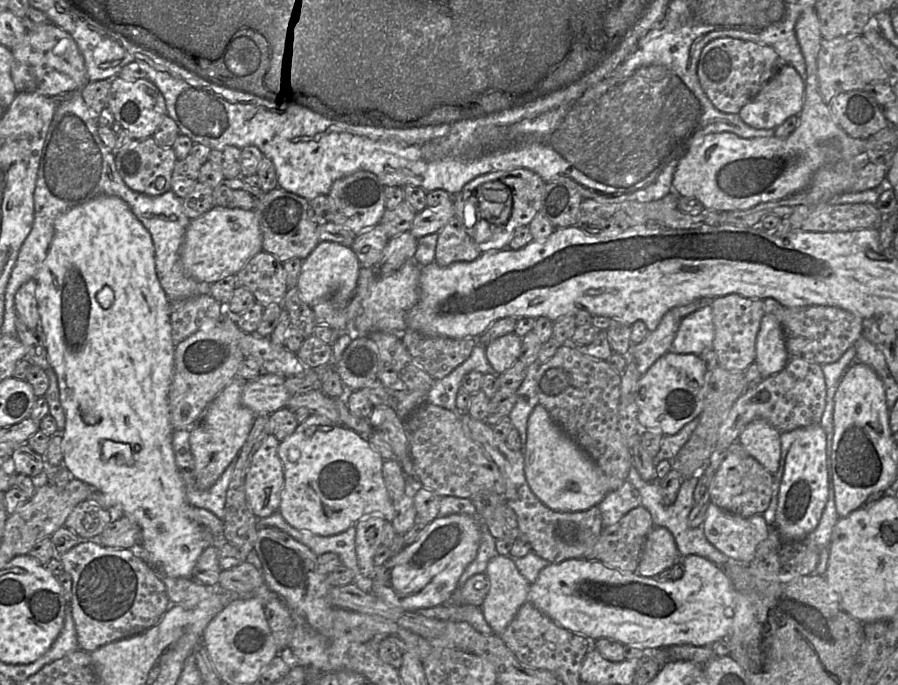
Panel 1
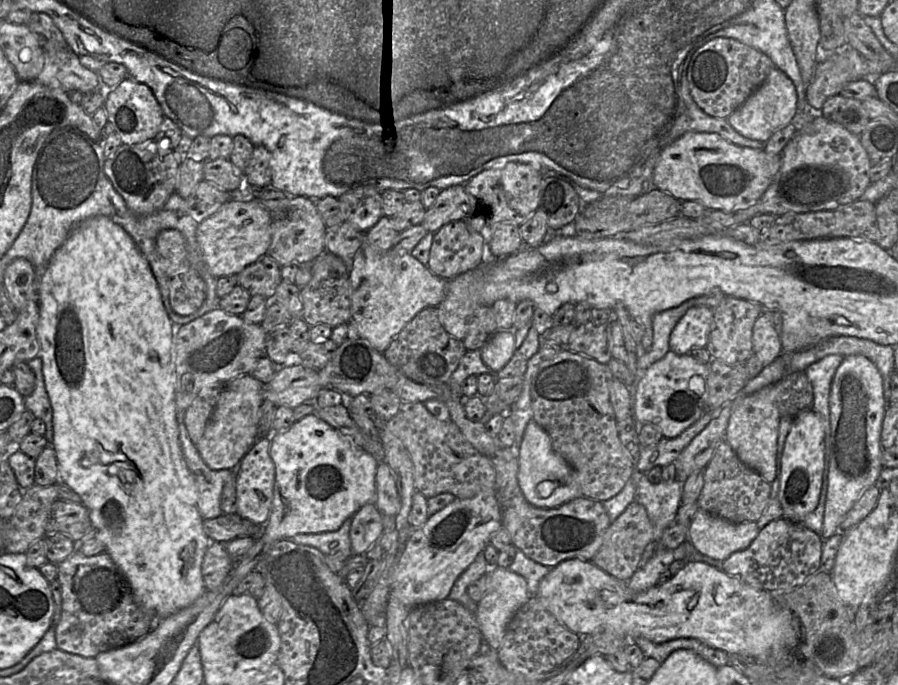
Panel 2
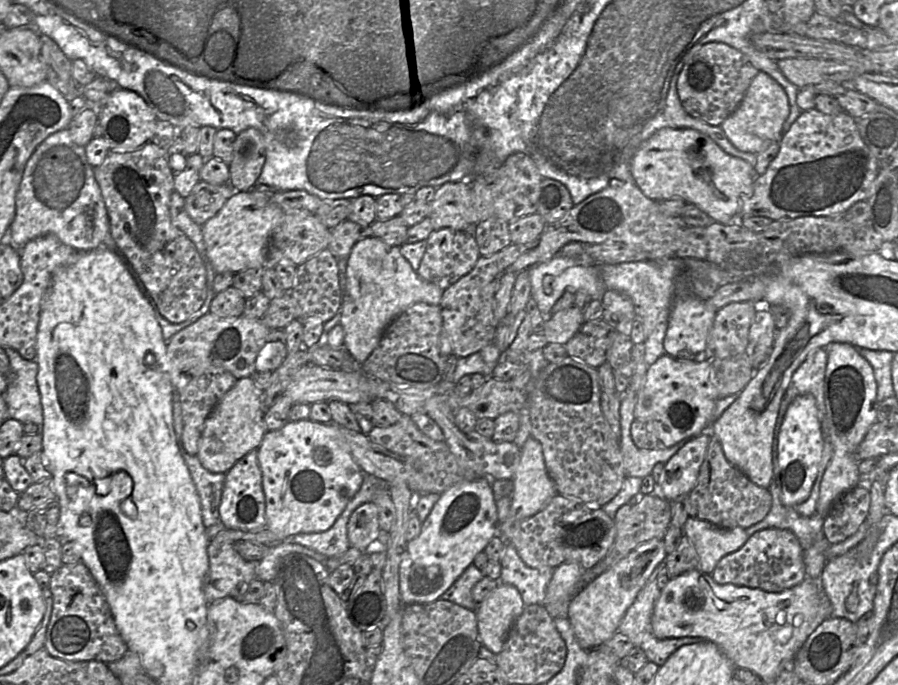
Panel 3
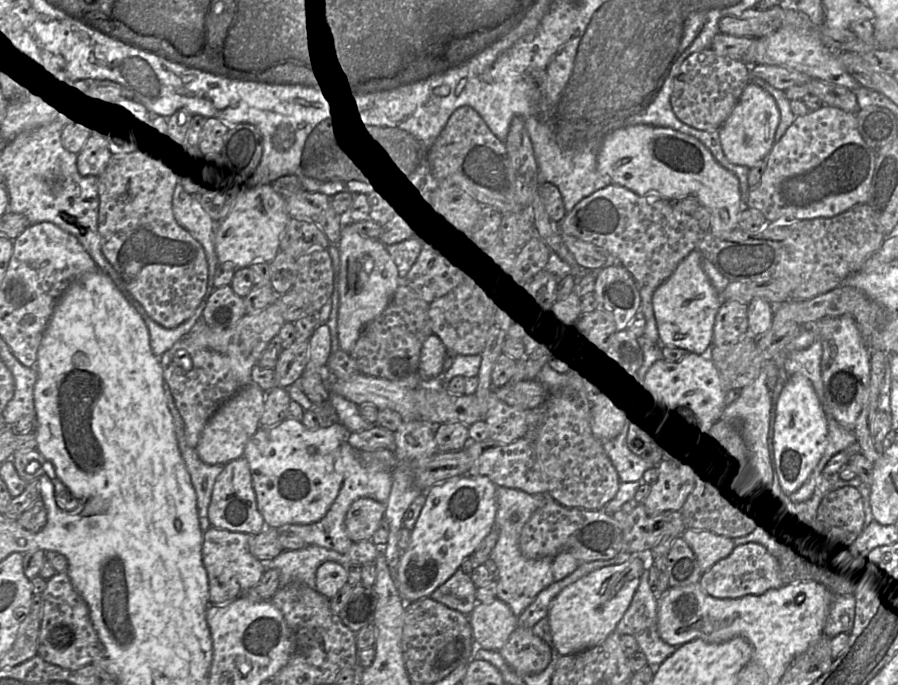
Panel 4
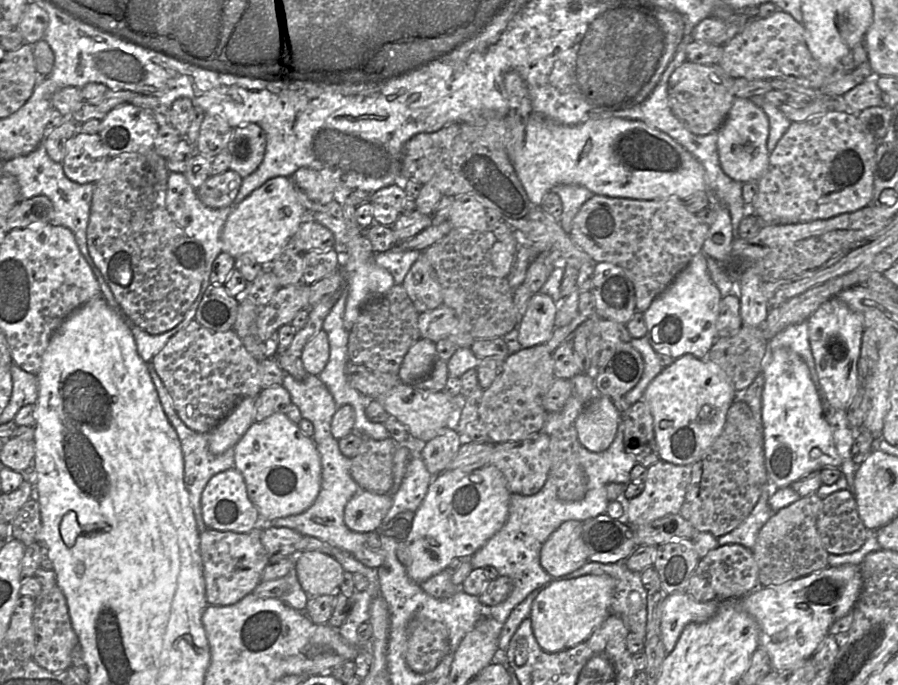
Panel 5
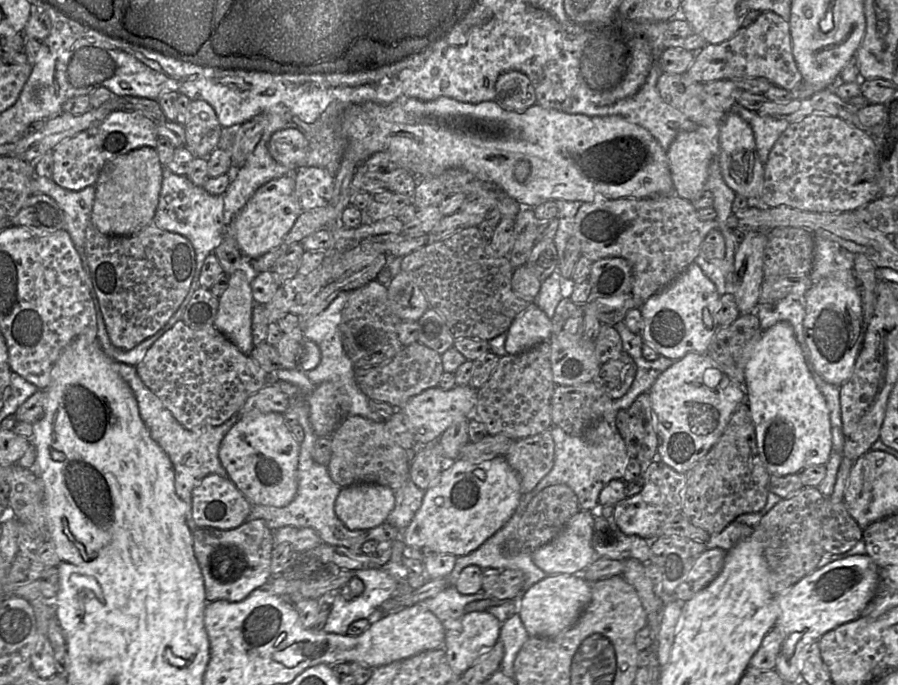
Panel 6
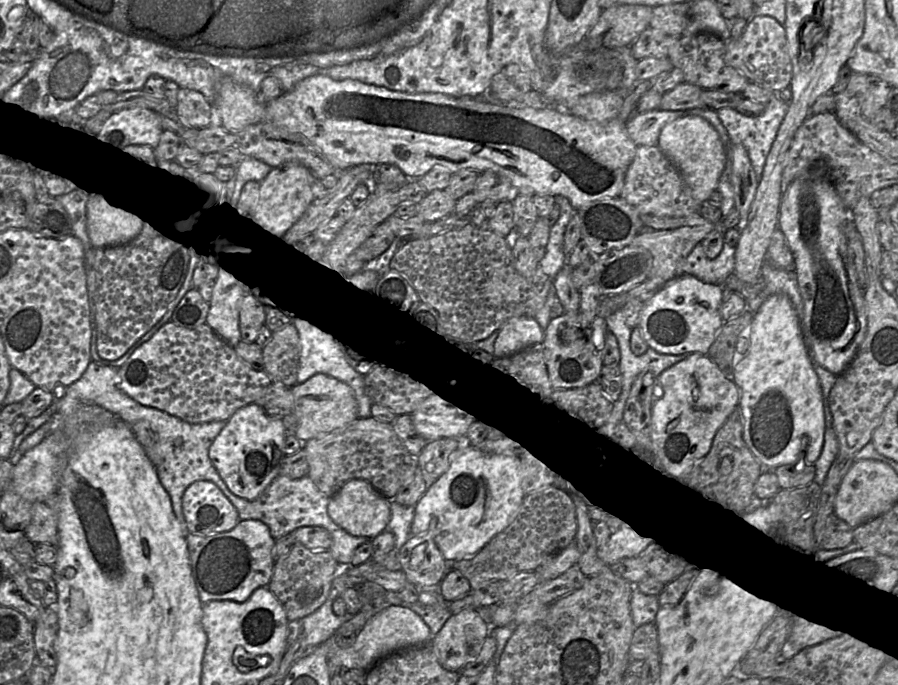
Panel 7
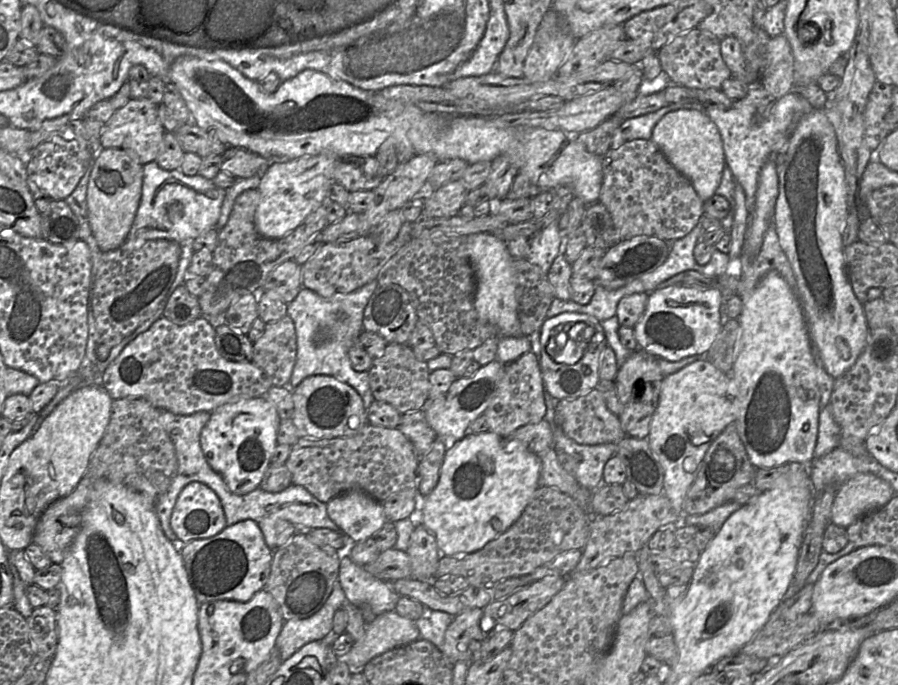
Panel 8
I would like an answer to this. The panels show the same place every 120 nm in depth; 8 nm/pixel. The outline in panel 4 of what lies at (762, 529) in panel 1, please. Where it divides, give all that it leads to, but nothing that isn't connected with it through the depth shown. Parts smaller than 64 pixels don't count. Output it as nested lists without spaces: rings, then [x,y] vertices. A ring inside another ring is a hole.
[[[686,528],[682,537],[696,555],[702,572],[707,571],[720,559],[727,557],[736,546],[733,538],[711,531]]]

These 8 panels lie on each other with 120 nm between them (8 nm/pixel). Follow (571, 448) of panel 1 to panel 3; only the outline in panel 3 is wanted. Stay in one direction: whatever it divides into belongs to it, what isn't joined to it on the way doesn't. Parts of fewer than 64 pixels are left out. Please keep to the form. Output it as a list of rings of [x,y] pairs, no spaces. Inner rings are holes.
[[[530,436],[521,447],[513,478],[513,493],[506,520],[517,522],[543,510],[556,496],[557,489],[543,458],[542,446]]]

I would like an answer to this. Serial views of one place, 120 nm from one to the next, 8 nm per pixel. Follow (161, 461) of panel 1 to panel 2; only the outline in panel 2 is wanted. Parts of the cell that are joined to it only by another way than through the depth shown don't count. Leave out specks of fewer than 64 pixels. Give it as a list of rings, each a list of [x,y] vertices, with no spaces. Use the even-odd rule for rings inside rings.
[[[94,216],[89,218],[80,224],[78,224],[69,234],[63,245],[56,251],[51,260],[48,263],[47,270],[43,276],[41,283],[40,294],[40,310],[38,321],[38,341],[39,341],[39,354],[38,356],[42,360],[42,372],[44,377],[45,389],[48,394],[52,411],[53,411],[53,426],[54,426],[54,440],[53,446],[56,453],[59,470],[59,481],[63,485],[69,487],[72,491],[77,493],[82,504],[88,509],[91,523],[96,531],[96,538],[101,541],[105,546],[105,553],[107,553],[116,566],[121,570],[124,576],[129,581],[131,586],[135,602],[146,610],[152,611],[155,615],[162,619],[176,611],[183,609],[192,603],[194,603],[206,590],[204,587],[204,581],[202,578],[202,562],[207,548],[210,545],[210,540],[203,530],[203,518],[201,517],[197,508],[197,485],[194,477],[189,470],[186,461],[184,459],[178,437],[178,425],[176,421],[176,402],[175,402],[175,353],[174,353],[174,334],[175,325],[169,318],[169,315],[165,309],[161,298],[161,292],[157,280],[151,270],[151,267],[142,255],[137,245],[131,238],[131,236],[111,218],[107,216]]]

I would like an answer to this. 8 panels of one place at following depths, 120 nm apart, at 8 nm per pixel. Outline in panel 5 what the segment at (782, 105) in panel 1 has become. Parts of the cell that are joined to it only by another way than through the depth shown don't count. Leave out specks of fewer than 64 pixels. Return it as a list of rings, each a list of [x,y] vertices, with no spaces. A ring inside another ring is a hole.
[[[735,98],[718,130],[718,156],[724,173],[735,181],[745,183],[765,174],[770,153],[767,150],[769,120],[763,109],[748,98]]]

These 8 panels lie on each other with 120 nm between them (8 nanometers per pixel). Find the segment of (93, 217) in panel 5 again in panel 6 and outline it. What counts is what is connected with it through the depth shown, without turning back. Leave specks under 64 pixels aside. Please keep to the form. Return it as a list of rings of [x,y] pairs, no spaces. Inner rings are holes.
[[[154,222],[132,236],[105,235],[90,224],[86,229],[85,250],[89,277],[108,336],[115,347],[130,350],[160,329],[169,330],[178,320],[182,320],[183,313],[194,294],[190,285],[196,268],[196,253],[186,237],[160,229]]]

